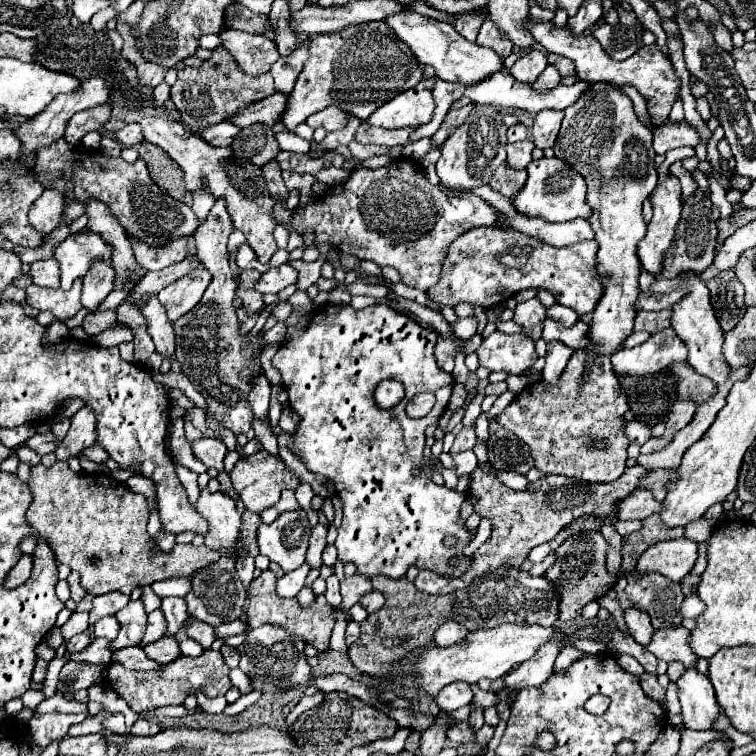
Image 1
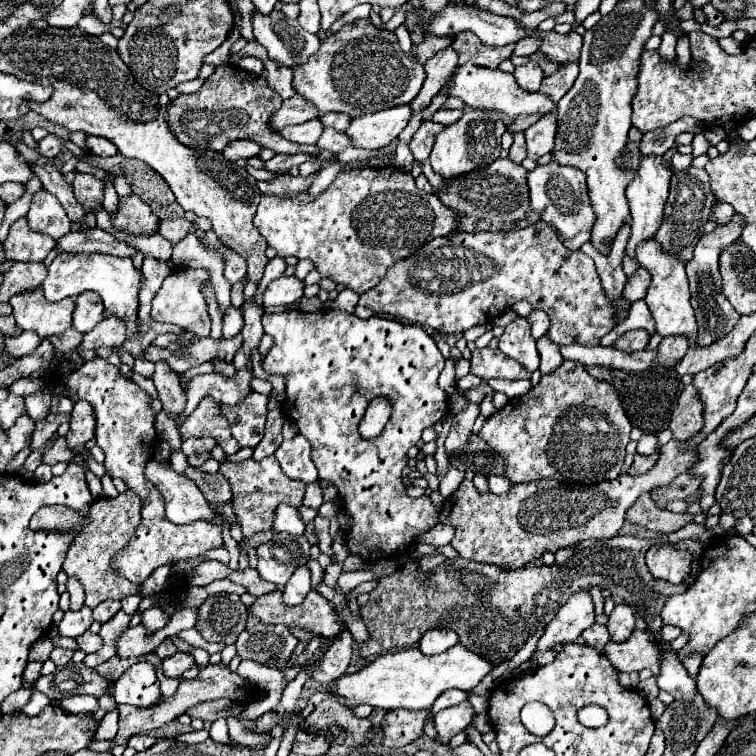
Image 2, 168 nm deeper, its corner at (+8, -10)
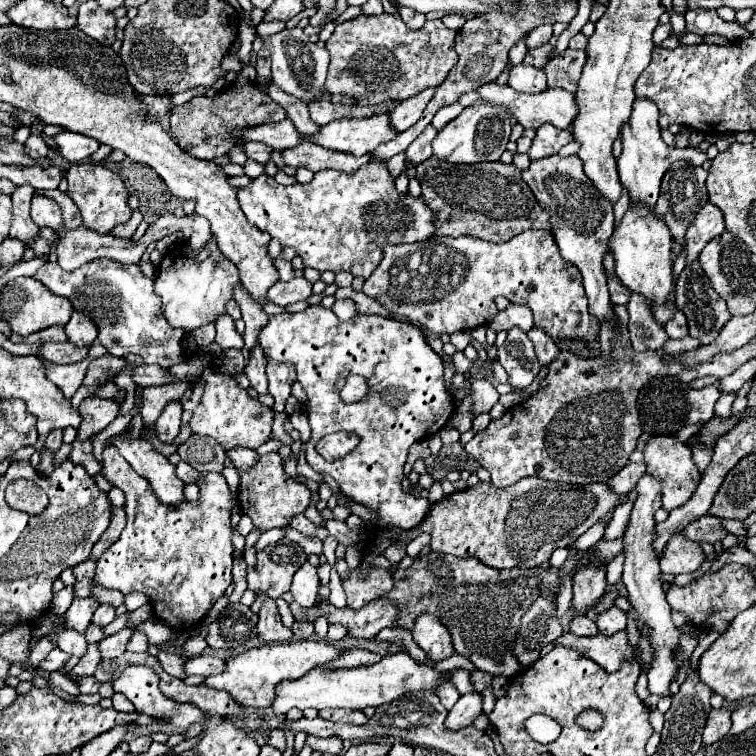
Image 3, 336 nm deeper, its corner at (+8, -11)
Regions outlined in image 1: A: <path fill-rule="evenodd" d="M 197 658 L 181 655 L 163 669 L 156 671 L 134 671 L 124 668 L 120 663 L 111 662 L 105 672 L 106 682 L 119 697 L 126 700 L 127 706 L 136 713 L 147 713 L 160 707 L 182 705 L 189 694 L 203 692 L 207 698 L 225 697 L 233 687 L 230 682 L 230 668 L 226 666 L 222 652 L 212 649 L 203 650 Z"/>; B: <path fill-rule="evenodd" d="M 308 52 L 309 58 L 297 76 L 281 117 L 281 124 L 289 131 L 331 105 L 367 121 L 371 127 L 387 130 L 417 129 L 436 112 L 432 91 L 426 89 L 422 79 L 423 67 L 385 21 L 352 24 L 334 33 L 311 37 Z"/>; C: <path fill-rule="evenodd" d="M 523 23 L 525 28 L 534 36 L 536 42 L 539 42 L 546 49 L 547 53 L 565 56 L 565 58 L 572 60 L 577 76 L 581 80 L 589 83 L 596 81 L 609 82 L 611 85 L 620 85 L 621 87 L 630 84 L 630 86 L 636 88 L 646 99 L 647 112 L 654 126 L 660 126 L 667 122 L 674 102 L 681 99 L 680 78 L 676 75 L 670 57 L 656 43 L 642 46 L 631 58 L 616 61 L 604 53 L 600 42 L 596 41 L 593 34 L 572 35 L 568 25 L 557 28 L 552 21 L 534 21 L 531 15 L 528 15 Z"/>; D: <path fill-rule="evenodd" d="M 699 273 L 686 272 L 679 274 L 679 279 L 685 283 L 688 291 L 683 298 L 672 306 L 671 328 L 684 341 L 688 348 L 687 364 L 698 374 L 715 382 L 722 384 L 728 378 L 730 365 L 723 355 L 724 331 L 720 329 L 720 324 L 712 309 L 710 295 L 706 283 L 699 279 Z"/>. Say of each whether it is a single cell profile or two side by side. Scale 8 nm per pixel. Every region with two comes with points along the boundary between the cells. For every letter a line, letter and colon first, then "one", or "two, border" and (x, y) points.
A: one
B: two, border (422, 81), (389, 99), (378, 107), (367, 120)
C: one
D: one

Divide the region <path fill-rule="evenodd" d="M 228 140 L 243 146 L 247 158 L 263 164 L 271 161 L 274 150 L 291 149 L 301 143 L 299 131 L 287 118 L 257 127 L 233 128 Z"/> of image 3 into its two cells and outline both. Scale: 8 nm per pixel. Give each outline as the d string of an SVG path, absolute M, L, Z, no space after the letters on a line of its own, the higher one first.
M290 119L263 123L257 127L237 127L228 134L228 140L235 145L247 146L258 142L275 150L285 150L296 147L301 143L299 131Z
M258 142L247 144L247 146L243 146L243 149L247 158L263 164L271 161L271 154L275 150L270 146L265 146L265 144Z

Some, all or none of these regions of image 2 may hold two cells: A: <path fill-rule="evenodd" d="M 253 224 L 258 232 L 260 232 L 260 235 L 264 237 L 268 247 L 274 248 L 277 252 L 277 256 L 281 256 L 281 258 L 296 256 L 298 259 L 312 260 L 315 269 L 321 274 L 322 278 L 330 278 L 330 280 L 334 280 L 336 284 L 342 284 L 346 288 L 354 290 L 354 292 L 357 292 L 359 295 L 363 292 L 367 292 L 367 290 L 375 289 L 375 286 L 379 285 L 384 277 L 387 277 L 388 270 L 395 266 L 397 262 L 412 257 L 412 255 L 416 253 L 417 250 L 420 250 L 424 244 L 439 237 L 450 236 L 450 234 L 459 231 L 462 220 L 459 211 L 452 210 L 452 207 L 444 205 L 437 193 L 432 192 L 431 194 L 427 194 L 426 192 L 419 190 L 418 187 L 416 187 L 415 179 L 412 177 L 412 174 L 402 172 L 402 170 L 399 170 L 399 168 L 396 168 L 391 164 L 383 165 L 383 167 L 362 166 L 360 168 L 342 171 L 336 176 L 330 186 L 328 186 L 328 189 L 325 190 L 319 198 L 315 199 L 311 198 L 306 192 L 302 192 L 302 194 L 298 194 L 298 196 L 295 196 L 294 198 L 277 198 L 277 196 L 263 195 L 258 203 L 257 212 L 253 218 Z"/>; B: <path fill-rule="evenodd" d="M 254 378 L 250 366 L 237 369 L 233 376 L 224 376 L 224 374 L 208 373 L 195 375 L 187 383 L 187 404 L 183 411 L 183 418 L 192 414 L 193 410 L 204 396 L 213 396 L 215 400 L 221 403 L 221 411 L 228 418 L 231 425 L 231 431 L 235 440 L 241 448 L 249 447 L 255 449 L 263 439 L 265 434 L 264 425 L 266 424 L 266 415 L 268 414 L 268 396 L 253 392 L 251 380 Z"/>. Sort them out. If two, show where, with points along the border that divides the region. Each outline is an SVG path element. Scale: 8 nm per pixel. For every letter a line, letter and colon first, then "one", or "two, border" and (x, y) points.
A: one
B: two, border (253, 393), (250, 393), (238, 405), (221, 405)

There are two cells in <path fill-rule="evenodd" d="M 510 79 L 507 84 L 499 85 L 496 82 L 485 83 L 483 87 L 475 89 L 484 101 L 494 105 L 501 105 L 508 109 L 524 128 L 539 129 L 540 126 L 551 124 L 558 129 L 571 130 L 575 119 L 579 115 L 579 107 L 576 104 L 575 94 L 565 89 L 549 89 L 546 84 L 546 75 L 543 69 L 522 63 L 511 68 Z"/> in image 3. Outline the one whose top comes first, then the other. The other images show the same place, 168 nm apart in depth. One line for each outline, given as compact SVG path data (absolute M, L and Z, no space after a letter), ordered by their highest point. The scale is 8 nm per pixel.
M522 63L511 68L510 79L507 84L513 91L524 94L543 93L548 89L546 75L543 69L534 66L523 65Z
M496 82L485 83L483 87L475 89L484 101L489 101L494 105L501 105L508 109L524 128L539 129L540 126L551 124L558 129L571 130L575 119L579 115L579 107L576 104L575 94L569 93L565 89L546 89L543 93L524 94L513 91L508 84L499 85Z

